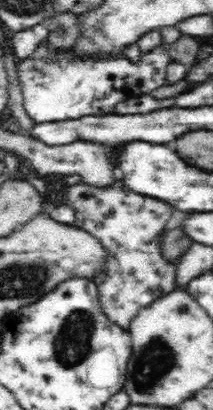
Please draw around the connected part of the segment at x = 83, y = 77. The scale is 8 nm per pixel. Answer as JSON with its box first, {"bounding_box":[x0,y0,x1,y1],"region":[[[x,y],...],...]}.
{"bounding_box":[17,45,171,123],"region":[[[164,45],[152,50],[151,54],[142,54],[138,62],[132,62],[124,55],[118,59],[87,59],[80,61],[70,54],[57,54],[39,46],[32,56],[21,61],[17,74],[23,95],[23,107],[32,123],[59,122],[74,120],[85,116],[102,116],[111,112],[111,108],[122,100],[148,95],[164,86],[167,68],[171,64]]]}

